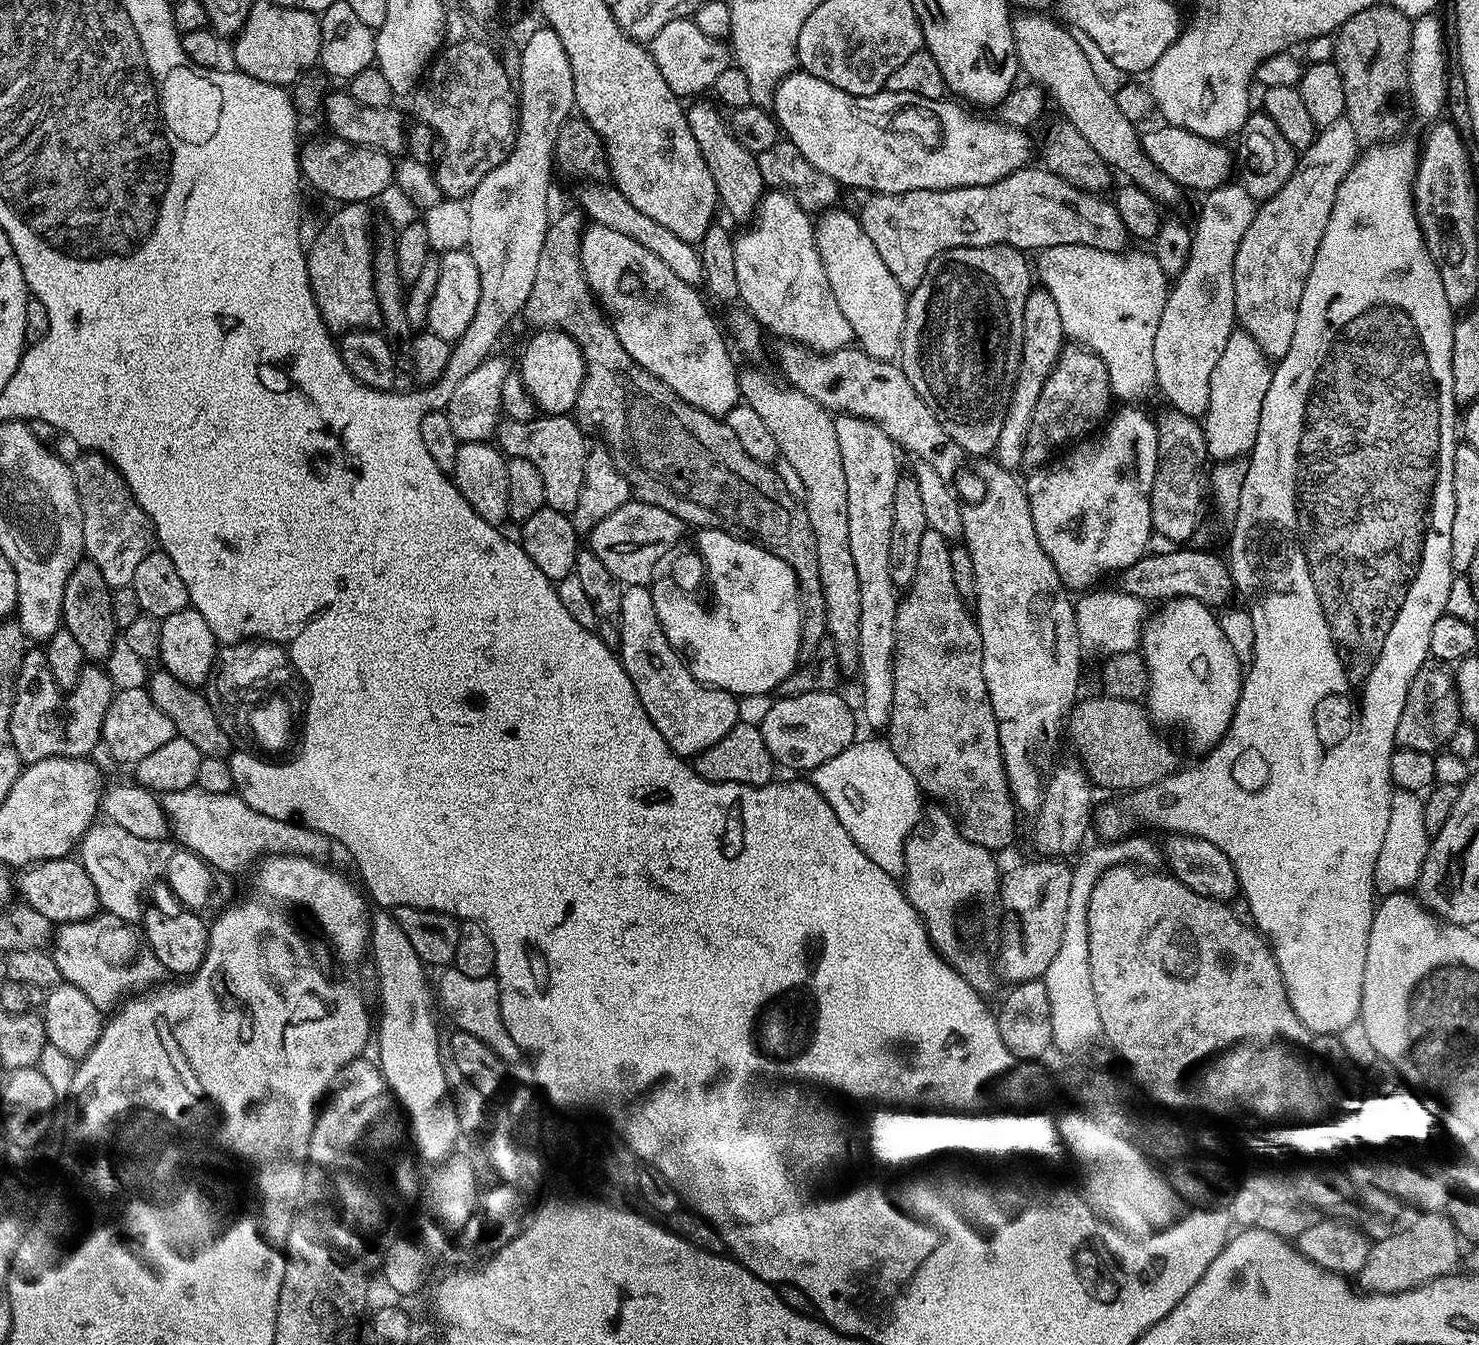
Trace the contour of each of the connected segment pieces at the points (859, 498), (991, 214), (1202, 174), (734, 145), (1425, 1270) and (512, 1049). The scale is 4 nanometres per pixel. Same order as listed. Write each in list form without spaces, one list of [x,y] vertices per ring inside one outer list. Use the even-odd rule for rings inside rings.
[[[843,414],[837,415],[835,417],[836,429],[838,430],[838,450],[842,453],[842,470],[846,473],[846,514],[850,514],[850,555],[854,557],[854,571],[858,573],[858,595],[859,595],[859,605],[862,609],[858,617],[858,673],[860,672],[860,708],[858,704],[858,712],[864,720],[872,728],[880,728],[880,730],[887,729],[888,719],[890,718],[890,710],[892,709],[893,702],[893,692],[894,692],[894,674],[892,673],[892,659],[894,658],[894,646],[896,645],[896,605],[898,603],[898,590],[894,586],[894,582],[890,578],[890,526],[894,526],[894,486],[899,482],[902,475],[902,469],[900,469],[900,464],[896,461],[896,452],[898,453],[897,445],[893,444],[889,436],[884,433],[884,431],[878,427],[874,422],[870,422],[866,418],[858,418],[857,416],[845,416]]]
[[[1043,166],[1020,168],[1014,174],[986,186],[882,192],[869,195],[867,199],[864,209],[858,212],[862,229],[874,242],[875,249],[882,256],[882,261],[886,262],[890,273],[894,274],[895,281],[905,290],[916,288],[926,274],[926,266],[930,266],[935,256],[951,248],[1008,244],[1021,250],[1039,250],[1050,246],[1081,244],[1107,252],[1123,252],[1130,244],[1126,226],[1122,226],[1122,218],[1118,218],[1118,210],[1111,199],[1094,192],[1083,192]]]
[[[1159,126],[1140,136],[1140,146],[1146,158],[1166,174],[1181,189],[1197,188],[1200,194],[1207,194],[1214,188],[1224,184],[1233,175],[1234,156],[1231,151],[1224,149],[1223,143],[1207,140],[1185,128]]]
[[[700,98],[687,105],[690,134],[694,134],[694,142],[698,142],[698,150],[702,150],[702,159],[706,161],[706,167],[716,183],[719,207],[723,211],[725,208],[736,220],[751,221],[760,207],[760,197],[766,191],[764,179],[758,170],[756,153],[746,150],[746,146],[734,138],[731,123],[723,116],[725,113],[715,103],[712,104]]]
[[[1420,1212],[1413,1224],[1371,1245],[1366,1266],[1359,1272],[1359,1287],[1365,1292],[1405,1292],[1449,1275],[1462,1260],[1462,1241],[1444,1212]]]
[[[454,966],[445,967],[441,972],[444,973],[440,976],[440,988],[438,984],[438,1004],[443,1015],[444,1012],[448,1015],[449,1022],[453,1024],[451,1027],[466,1034],[474,1034],[474,1038],[482,1038],[482,1042],[486,1042],[486,1046],[490,1046],[490,1050],[494,1050],[494,1054],[502,1058],[509,1073],[516,1074],[523,1068],[525,1071],[526,1057],[514,1042],[514,1038],[510,1038],[510,1030],[506,1030],[506,1022],[502,1022],[500,991],[495,979],[492,976],[470,978]]]

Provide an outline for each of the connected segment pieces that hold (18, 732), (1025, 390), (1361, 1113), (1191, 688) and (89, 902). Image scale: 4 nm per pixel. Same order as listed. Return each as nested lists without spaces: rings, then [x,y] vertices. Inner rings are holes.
[[[40,646],[29,647],[16,675],[16,693],[8,723],[11,747],[18,750],[25,765],[55,756],[91,757],[101,743],[100,731],[104,725],[106,710],[110,710],[113,695],[112,680],[100,666],[84,667],[80,672],[80,681],[66,694],[65,689],[54,682],[54,674],[50,674],[47,651]]]
[[[1042,286],[1033,287],[1032,293],[1026,298],[1026,310],[1022,310],[1020,369],[1016,375],[1012,401],[1004,419],[1004,429],[1002,434],[998,434],[994,453],[996,463],[1001,464],[1003,468],[1016,470],[1024,464],[1024,443],[1028,437],[1028,427],[1034,418],[1034,406],[1038,406],[1038,394],[1042,394],[1042,386],[1065,347],[1066,337],[1062,318],[1058,314],[1058,306]]]
[[[1399,1079],[1384,1080],[1377,1086],[1376,1092],[1361,1095],[1360,1105],[1356,1112],[1351,1113],[1350,1123],[1352,1129],[1356,1132],[1356,1138],[1361,1145],[1370,1147],[1372,1150],[1380,1150],[1376,1148],[1388,1148],[1391,1144],[1416,1144],[1419,1140],[1424,1140],[1428,1136],[1428,1124],[1430,1125],[1430,1117],[1424,1103],[1417,1098],[1415,1092],[1411,1088],[1405,1086]]]
[[[1178,596],[1161,608],[1164,608],[1161,612],[1153,611],[1149,615],[1143,628],[1142,655],[1148,667],[1148,714],[1160,726],[1181,724],[1197,753],[1203,754],[1224,737],[1234,718],[1244,685],[1244,672],[1234,650],[1230,650],[1230,642],[1226,642],[1222,634],[1217,613],[1209,605],[1189,596]]]
[[[63,856],[57,860],[43,860],[28,865],[19,876],[19,899],[38,910],[38,914],[44,915],[53,925],[90,920],[101,911],[98,890],[94,890],[94,882],[90,882],[90,874],[86,874],[79,859]]]

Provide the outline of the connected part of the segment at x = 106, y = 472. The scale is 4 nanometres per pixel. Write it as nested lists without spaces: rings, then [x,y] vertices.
[[[87,450],[81,451],[79,455],[77,460],[71,461],[71,466],[74,486],[78,490],[78,498],[82,506],[82,534],[87,559],[98,566],[110,589],[129,587],[134,578],[134,570],[138,570],[138,562],[142,562],[142,558],[147,556],[153,547],[154,529],[148,522],[148,515],[140,509],[138,502],[132,497],[131,490],[120,476],[120,471],[104,455]]]

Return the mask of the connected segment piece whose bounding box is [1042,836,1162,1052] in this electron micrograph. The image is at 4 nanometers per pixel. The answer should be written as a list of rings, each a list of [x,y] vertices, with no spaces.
[[[1128,836],[1125,840],[1116,840],[1113,844],[1104,844],[1101,848],[1092,848],[1089,852],[1079,853],[1080,861],[1072,864],[1070,878],[1070,902],[1066,902],[1066,930],[1062,930],[1062,946],[1054,954],[1054,962],[1043,974],[1046,994],[1050,998],[1050,1026],[1055,1051],[1080,1052],[1087,1044],[1101,1039],[1098,1005],[1094,998],[1094,985],[1090,982],[1090,934],[1088,933],[1088,911],[1090,894],[1106,870],[1119,864],[1135,862],[1140,866],[1156,866],[1162,860],[1162,852],[1146,836]]]

